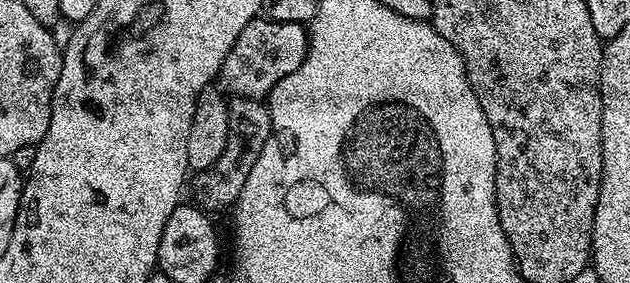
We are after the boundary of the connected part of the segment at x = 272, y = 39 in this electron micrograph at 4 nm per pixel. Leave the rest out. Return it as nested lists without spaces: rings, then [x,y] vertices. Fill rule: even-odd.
[[[269,16],[254,18],[248,24],[248,28],[240,32],[236,44],[232,44],[222,65],[220,82],[231,90],[231,95],[240,98],[265,99],[283,76],[296,72],[296,68],[300,68],[309,46],[310,36],[303,23],[275,22]]]

